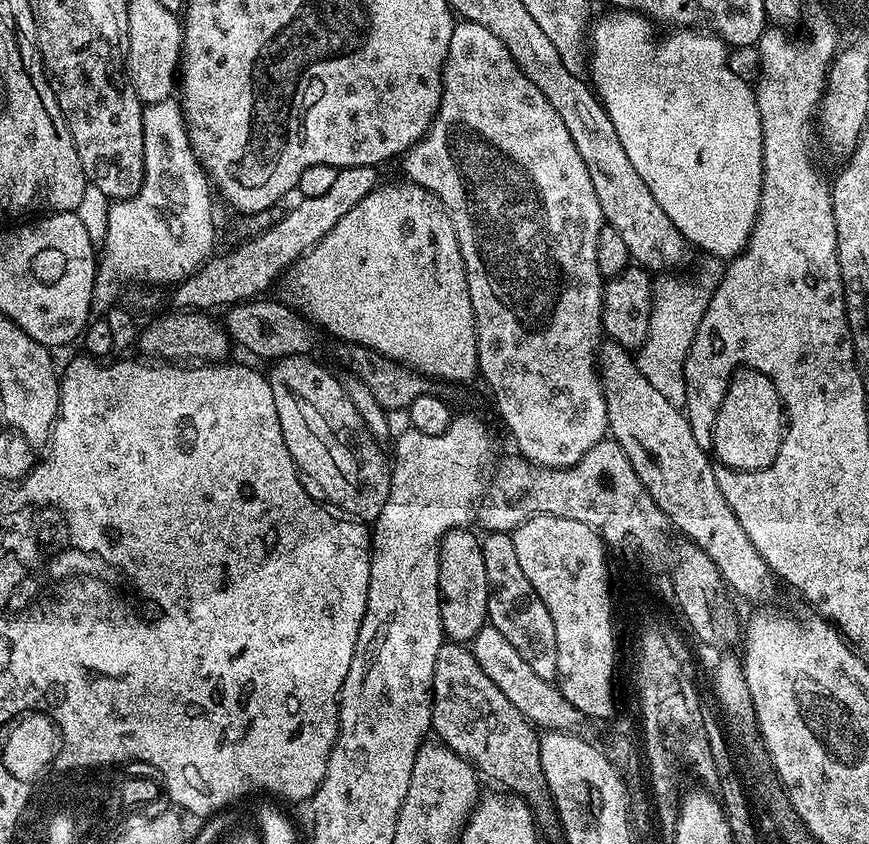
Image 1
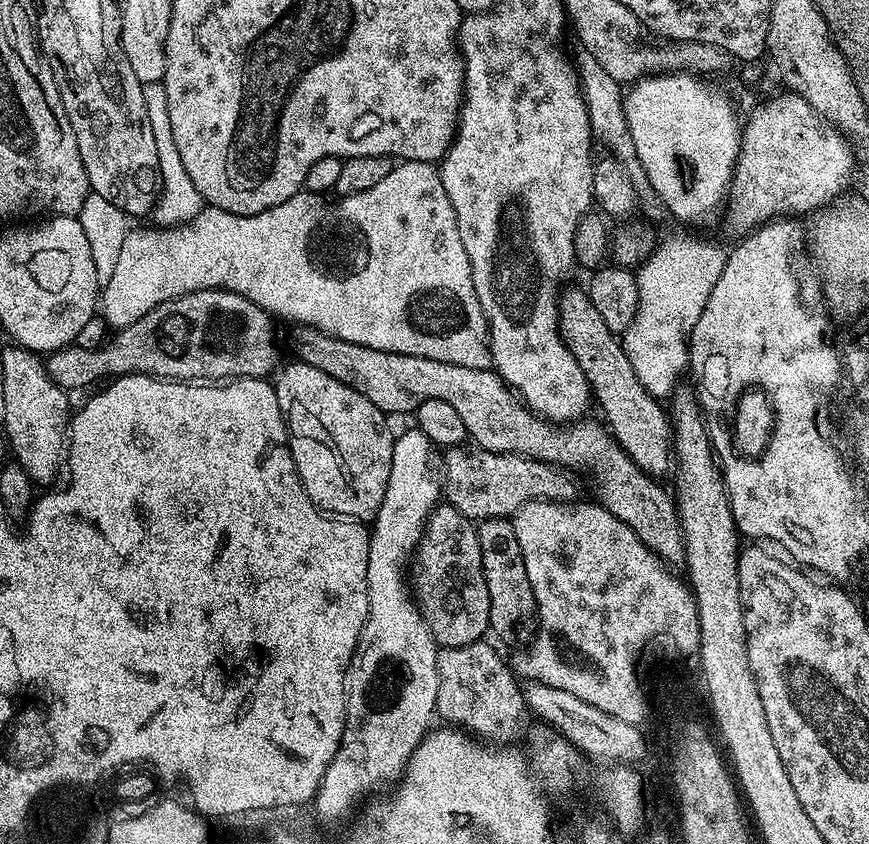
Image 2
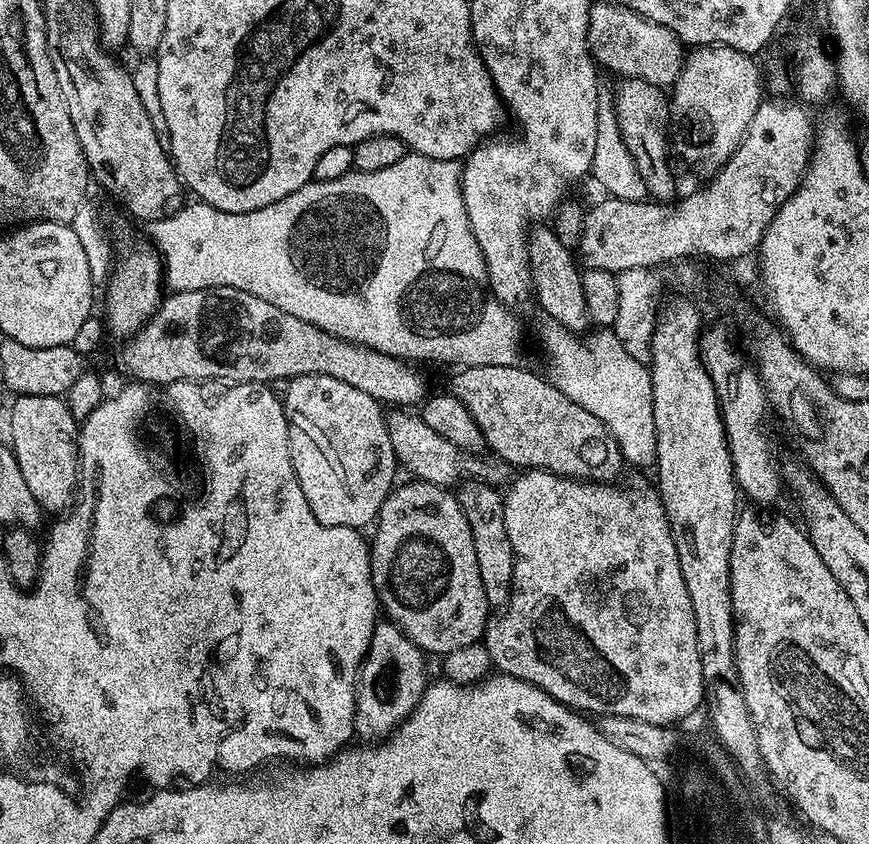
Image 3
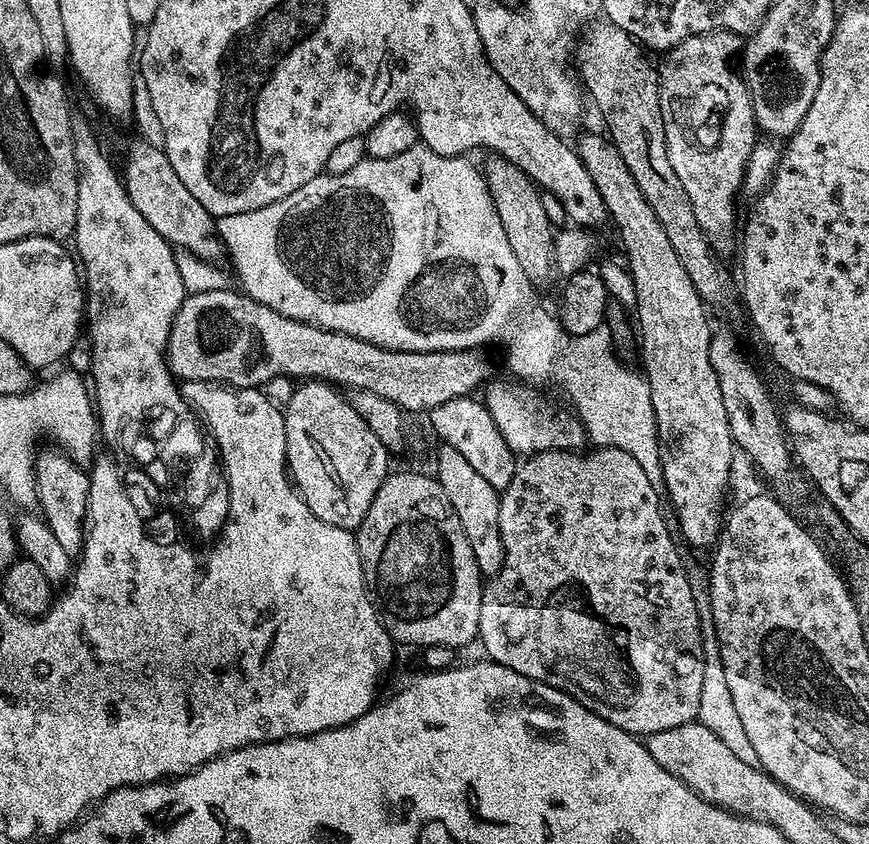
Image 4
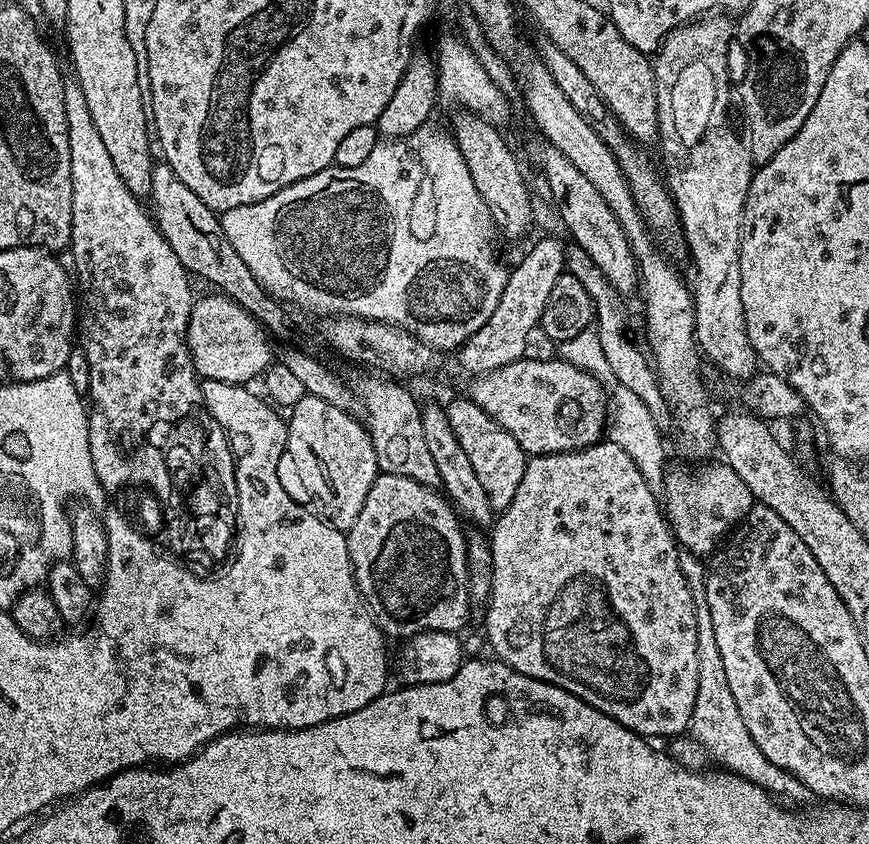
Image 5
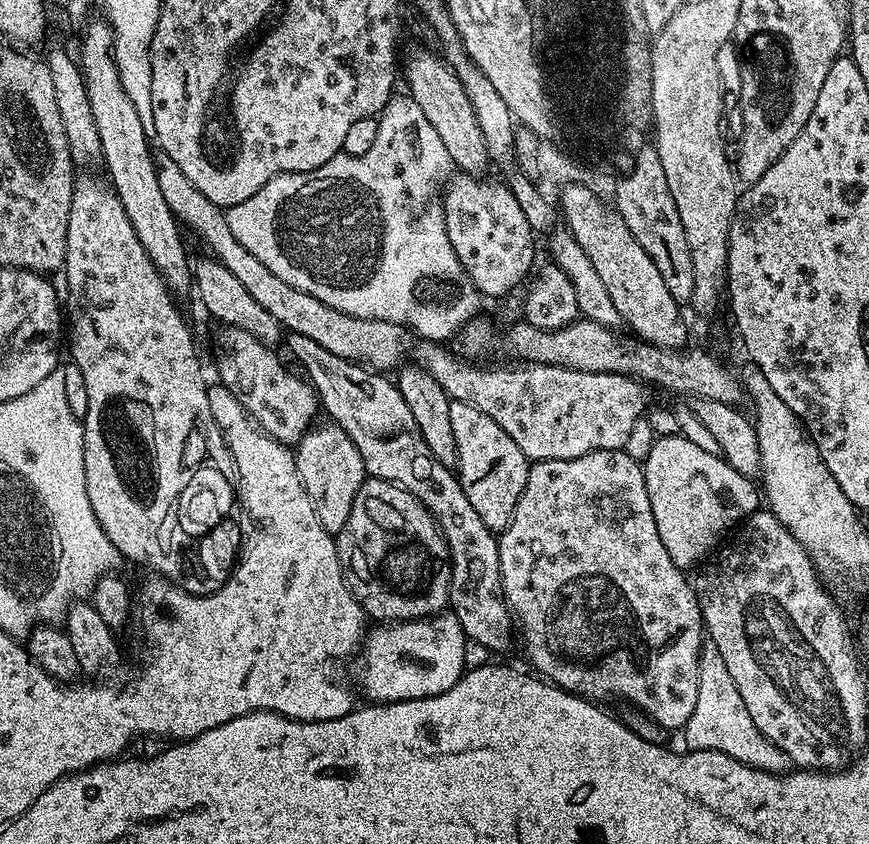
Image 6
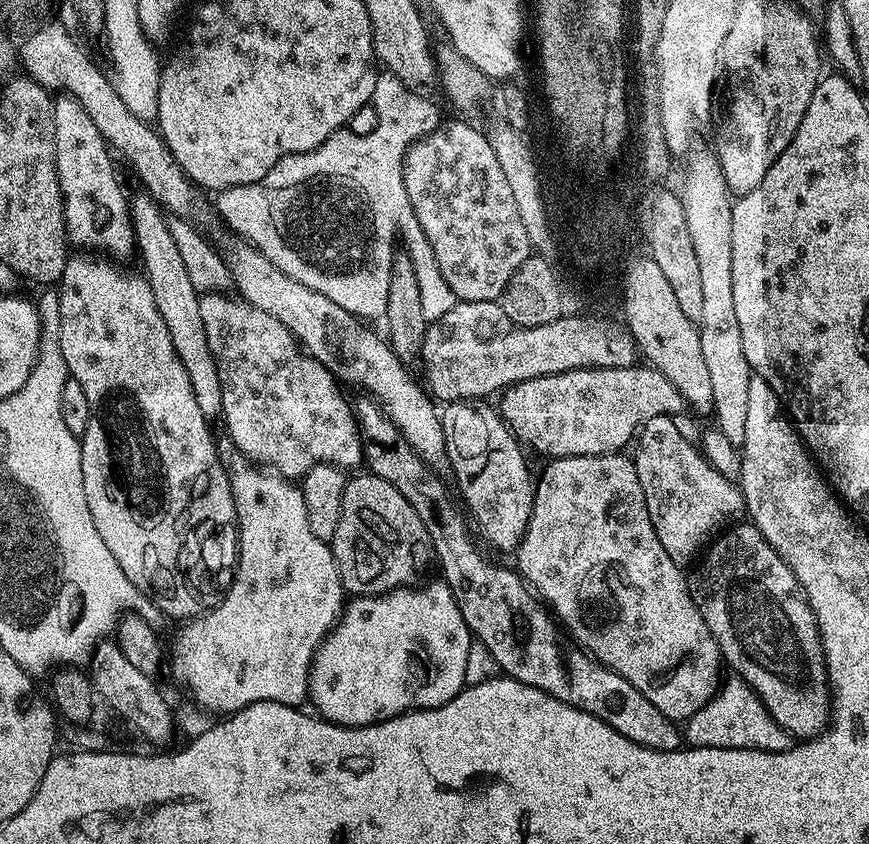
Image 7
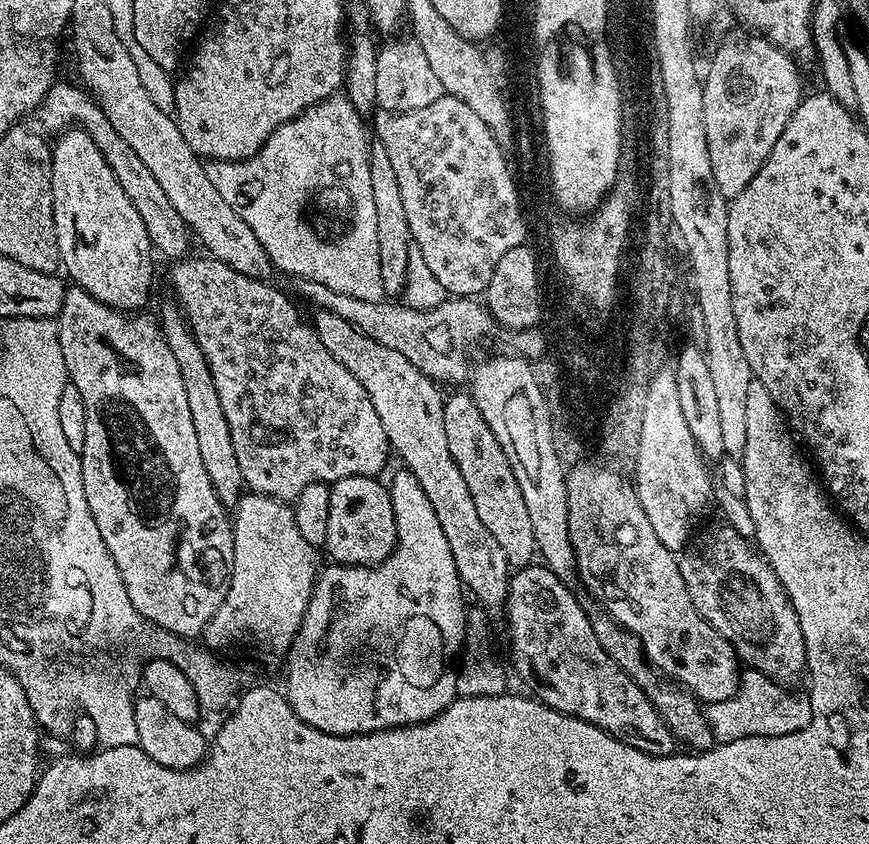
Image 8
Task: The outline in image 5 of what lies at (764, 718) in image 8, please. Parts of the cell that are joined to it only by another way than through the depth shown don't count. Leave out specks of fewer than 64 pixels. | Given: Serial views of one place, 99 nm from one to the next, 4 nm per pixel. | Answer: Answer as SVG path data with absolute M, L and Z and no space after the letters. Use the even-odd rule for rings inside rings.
M694 606L694 614L698 622L698 698L694 698L694 714L690 725L692 739L702 745L713 761L720 763L717 765L721 769L754 782L754 786L758 786L769 796L781 801L789 800L792 803L789 805L792 806L811 805L814 800L812 791L798 778L794 778L794 774L782 770L782 766L774 766L774 762L770 762L770 758L766 758L766 754L758 750L758 742L750 738L750 730L746 730L738 702L734 702L734 693L730 691L730 682L726 682L722 654L718 651L718 642L714 642L714 622L710 622L710 606Z

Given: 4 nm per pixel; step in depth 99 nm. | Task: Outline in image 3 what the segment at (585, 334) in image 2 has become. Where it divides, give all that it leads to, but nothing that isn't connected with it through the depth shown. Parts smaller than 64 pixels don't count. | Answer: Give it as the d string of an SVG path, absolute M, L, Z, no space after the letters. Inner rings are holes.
M548 226L533 227L528 234L528 265L532 267L534 300L540 303L541 310L548 315L547 319L551 323L561 324L573 334L584 334L590 328L590 321L586 310L586 294L582 294L581 265L573 249L562 246L555 231L551 227L544 227Z

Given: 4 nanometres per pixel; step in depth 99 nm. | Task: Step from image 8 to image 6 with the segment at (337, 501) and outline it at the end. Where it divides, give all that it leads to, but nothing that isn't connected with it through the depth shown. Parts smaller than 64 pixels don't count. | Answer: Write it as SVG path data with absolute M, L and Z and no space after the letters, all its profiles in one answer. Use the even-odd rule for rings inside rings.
M365 479L354 498L354 506L350 506L346 526L335 533L334 539L348 589L376 622L423 620L426 616L441 615L449 607L452 559L448 556L448 543L428 508L405 488L389 480Z

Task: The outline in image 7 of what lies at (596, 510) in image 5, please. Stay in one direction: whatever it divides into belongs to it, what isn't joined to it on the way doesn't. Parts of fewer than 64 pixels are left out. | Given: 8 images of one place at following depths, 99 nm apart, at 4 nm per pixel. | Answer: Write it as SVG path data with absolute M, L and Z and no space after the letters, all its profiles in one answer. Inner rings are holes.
M607 452L601 456L557 456L544 468L544 473L539 473L538 481L534 486L532 497L532 513L530 522L526 526L526 534L522 542L516 547L514 553L515 571L520 573L525 584L540 597L541 601L553 615L563 624L565 631L573 636L575 647L591 654L600 664L604 664L610 670L622 674L630 686L642 690L666 718L677 722L687 722L702 706L712 701L712 696L722 683L720 668L722 669L722 657L716 639L710 634L702 614L698 614L698 606L694 606L694 598L688 589L688 577L681 565L675 564L662 550L662 542L658 542L658 534L654 534L654 526L650 522L650 514L646 510L646 498L642 494L642 480L638 478L635 459L631 455L620 452Z

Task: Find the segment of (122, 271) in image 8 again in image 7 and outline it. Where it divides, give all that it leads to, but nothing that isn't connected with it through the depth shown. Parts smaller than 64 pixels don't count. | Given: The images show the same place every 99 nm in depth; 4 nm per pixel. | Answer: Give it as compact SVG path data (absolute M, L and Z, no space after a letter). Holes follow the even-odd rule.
M57 95L52 106L52 113L54 114L56 169L64 199L64 233L68 236L69 245L76 247L77 244L80 247L77 249L91 250L93 253L124 262L128 255L136 252L136 239L132 233L132 219L128 213L130 200L127 195L124 197L124 188L116 177L110 145L102 138L102 134L98 134L98 126L94 126L90 114L82 110L82 102L78 102L73 96Z

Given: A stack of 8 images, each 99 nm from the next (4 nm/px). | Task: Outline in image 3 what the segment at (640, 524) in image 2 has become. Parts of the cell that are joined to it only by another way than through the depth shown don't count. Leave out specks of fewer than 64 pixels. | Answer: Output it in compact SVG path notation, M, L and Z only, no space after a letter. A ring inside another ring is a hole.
M474 366L453 371L451 395L459 398L478 422L487 451L492 451L497 461L513 464L516 470L541 468L572 480L615 481L626 461L606 426L590 410L570 402L541 373L540 377L520 367Z

